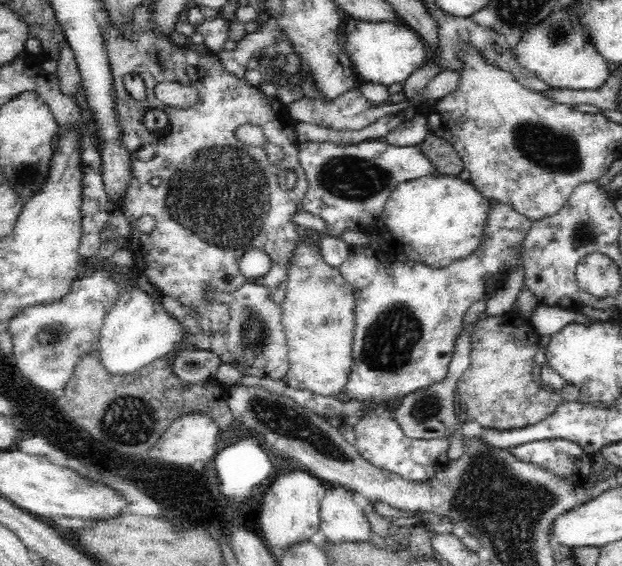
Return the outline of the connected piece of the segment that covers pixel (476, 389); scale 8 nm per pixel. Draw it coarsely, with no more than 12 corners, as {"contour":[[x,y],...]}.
{"contour":[[478,321],[459,417],[519,430],[564,400],[529,322]]}

